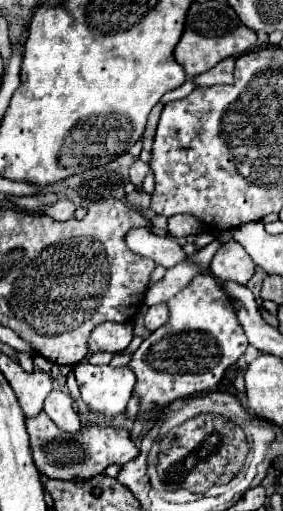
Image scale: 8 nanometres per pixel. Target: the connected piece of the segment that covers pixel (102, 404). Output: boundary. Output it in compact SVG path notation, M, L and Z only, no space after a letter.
M79 362L73 366L81 396L91 410L115 416L121 414L133 394L135 376L127 366L93 366Z

